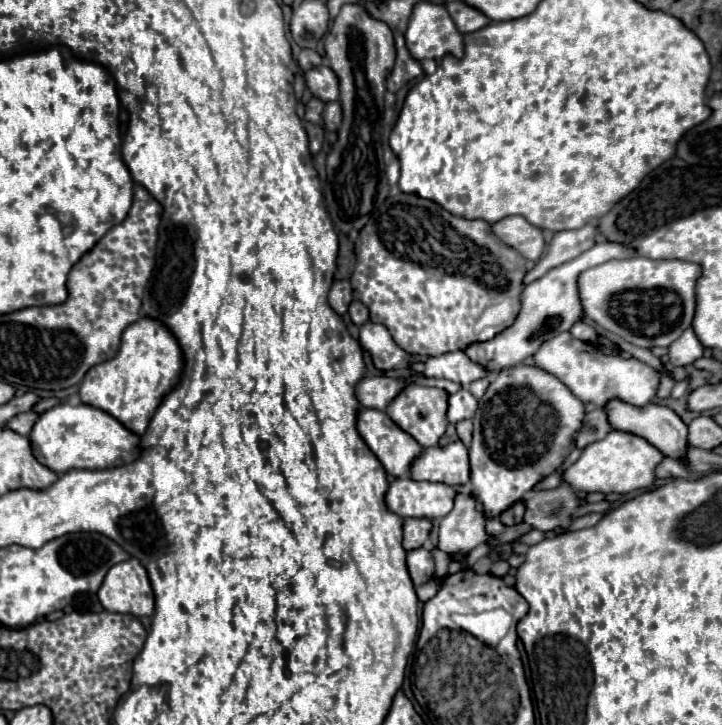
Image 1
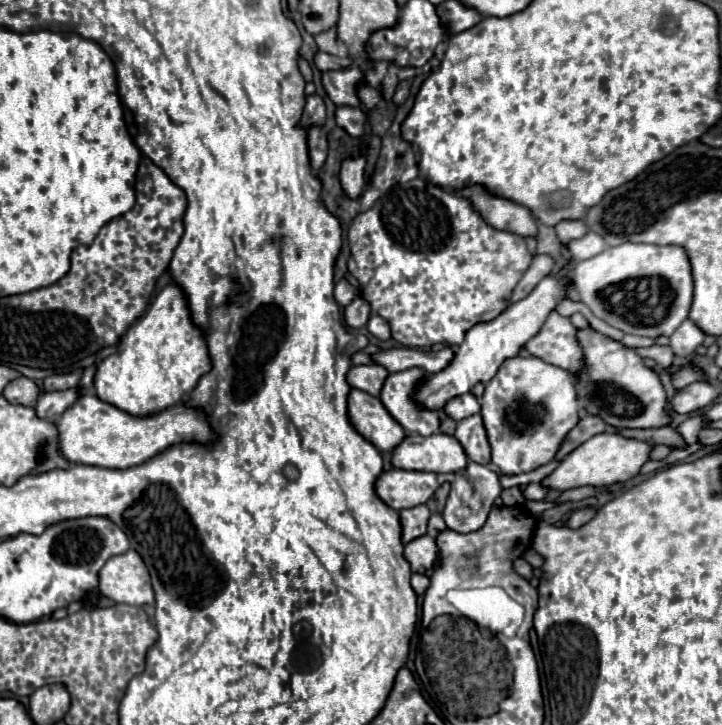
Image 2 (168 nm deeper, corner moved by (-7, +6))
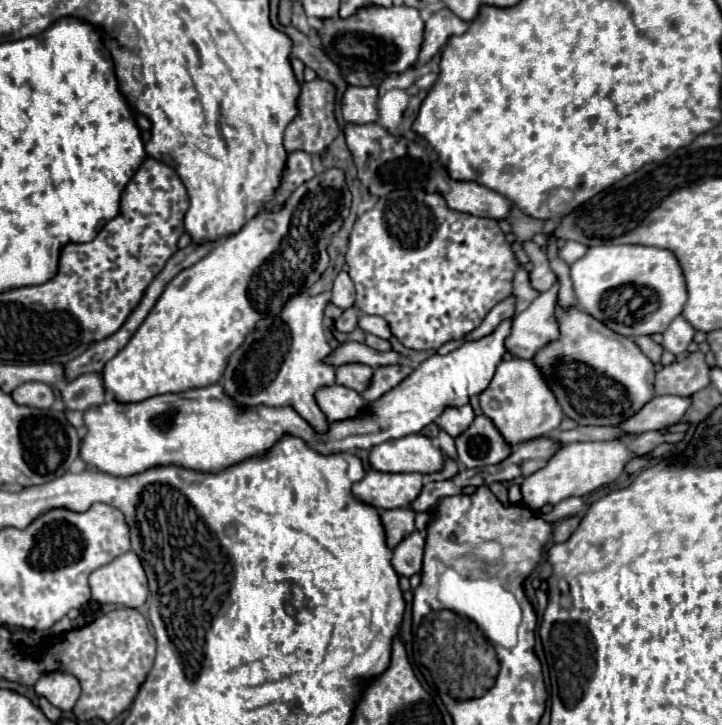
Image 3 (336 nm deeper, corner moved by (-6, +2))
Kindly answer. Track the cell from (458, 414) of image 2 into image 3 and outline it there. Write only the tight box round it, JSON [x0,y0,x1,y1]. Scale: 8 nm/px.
[437,404,475,438]

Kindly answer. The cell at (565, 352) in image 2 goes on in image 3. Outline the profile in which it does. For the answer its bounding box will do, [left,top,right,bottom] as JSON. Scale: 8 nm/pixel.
[505,286,559,360]

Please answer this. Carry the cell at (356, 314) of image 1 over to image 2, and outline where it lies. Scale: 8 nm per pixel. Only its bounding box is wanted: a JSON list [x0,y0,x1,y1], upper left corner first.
[344,298,370,328]

